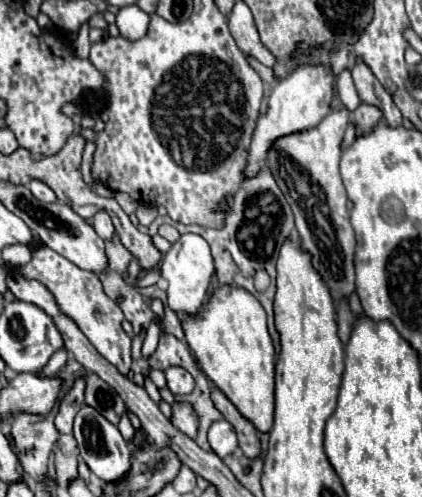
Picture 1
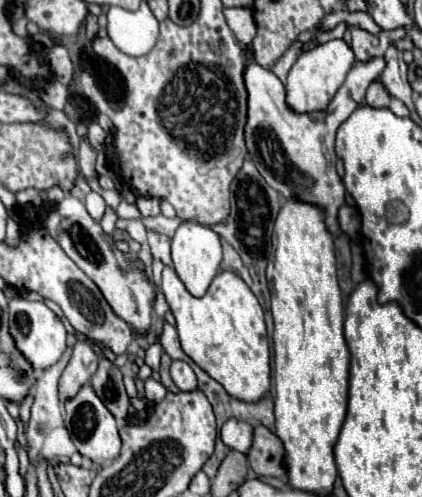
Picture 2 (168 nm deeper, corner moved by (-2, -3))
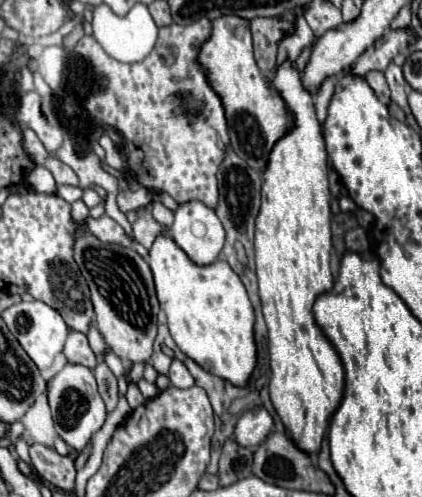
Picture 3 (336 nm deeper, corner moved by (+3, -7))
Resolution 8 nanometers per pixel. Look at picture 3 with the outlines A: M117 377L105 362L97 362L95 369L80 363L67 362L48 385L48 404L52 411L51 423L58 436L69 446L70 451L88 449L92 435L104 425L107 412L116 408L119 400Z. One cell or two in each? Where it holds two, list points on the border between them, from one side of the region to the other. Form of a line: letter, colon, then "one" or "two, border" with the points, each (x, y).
A: two, border (93, 370), (98, 392), (107, 411)

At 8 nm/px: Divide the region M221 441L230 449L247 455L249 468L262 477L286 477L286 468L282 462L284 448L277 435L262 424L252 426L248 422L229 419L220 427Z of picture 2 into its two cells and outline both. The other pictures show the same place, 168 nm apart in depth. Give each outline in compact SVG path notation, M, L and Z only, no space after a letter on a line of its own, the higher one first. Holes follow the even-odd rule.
M229 419L220 427L221 441L230 449L248 454L253 441L254 426L238 419Z
M262 424L254 425L253 441L248 451L249 468L262 477L286 477L282 462L284 448L277 435Z

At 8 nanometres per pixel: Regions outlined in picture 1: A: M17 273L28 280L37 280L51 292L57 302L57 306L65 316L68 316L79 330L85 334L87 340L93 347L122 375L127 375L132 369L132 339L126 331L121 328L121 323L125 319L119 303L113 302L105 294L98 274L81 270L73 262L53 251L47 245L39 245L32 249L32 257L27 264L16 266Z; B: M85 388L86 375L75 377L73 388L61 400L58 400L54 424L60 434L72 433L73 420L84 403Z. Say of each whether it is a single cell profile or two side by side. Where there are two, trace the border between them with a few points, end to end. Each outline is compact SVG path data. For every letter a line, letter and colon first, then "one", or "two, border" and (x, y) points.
A: one
B: one

